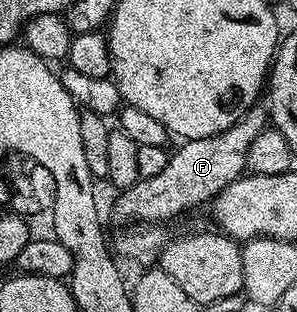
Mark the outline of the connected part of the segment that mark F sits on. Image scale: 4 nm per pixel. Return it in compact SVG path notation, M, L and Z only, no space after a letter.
M253 107L226 131L206 139L184 141L177 153L168 158L166 168L158 175L141 177L134 187L123 190L116 201L116 217L121 223L165 223L171 217L188 213L199 205L215 201L226 186L237 181L246 169L246 151L258 131L269 128L267 108Z

